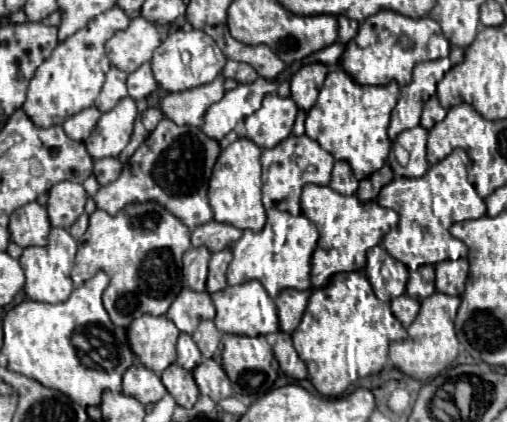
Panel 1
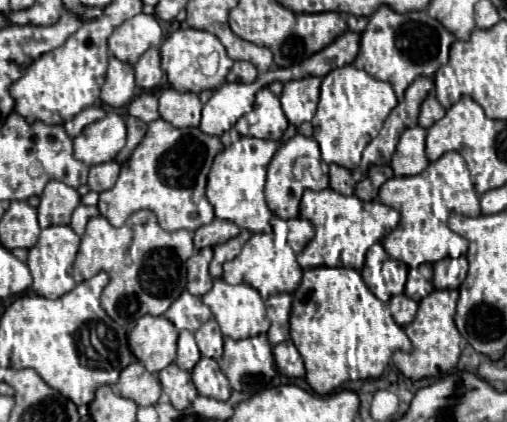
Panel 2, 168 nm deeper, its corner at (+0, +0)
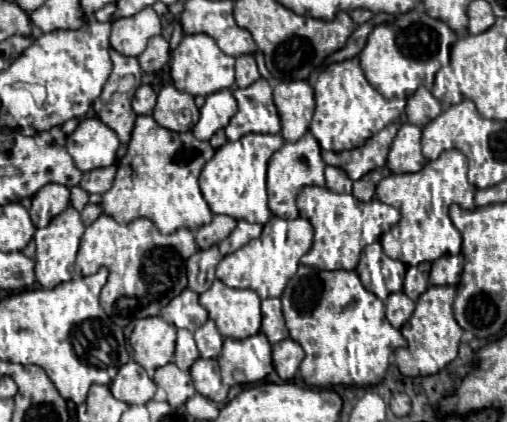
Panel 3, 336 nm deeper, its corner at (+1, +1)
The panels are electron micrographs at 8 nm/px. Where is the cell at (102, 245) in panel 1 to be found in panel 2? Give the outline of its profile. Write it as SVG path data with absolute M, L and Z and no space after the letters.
M151 211L133 213L119 229L105 217L93 217L81 237L81 247L73 265L73 279L81 283L99 271L109 275L109 285L101 293L101 307L119 325L131 325L143 315L163 315L185 289L185 261L193 255L189 231L165 231Z

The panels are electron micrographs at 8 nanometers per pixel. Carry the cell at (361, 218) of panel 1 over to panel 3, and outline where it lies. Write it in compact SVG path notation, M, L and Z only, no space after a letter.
M306 186L298 194L298 210L302 218L308 218L314 226L314 242L310 252L302 256L302 264L328 270L354 270L364 246L380 240L388 228L398 224L400 212L380 200L360 202L352 194L338 194L328 188Z

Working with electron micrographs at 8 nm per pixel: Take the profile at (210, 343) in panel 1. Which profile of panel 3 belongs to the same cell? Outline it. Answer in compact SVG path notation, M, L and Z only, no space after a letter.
M208 320L206 324L202 324L196 332L194 332L194 340L198 346L198 352L202 358L216 358L222 352L222 336L216 328L216 324L212 320Z

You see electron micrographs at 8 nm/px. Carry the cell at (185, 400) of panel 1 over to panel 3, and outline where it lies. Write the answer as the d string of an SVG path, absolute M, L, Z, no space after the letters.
M166 364L162 368L156 370L154 374L154 382L166 390L168 394L168 404L182 406L188 398L192 398L196 394L194 386L192 386L192 378L190 372L180 370L176 364Z

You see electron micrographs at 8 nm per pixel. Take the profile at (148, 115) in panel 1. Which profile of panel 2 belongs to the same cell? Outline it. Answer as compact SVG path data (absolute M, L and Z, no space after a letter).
M143 91L143 93L139 93L139 95L133 97L133 101L129 103L127 111L129 111L129 115L133 115L133 117L145 121L145 123L151 123L151 121L159 119L157 97L151 95L151 93L147 93L147 91Z

